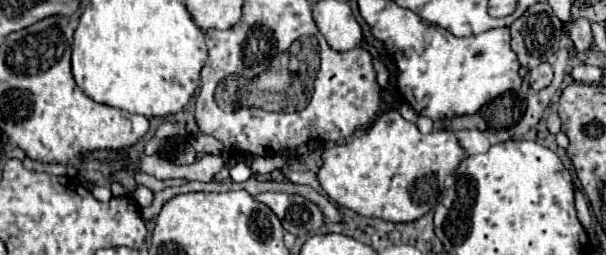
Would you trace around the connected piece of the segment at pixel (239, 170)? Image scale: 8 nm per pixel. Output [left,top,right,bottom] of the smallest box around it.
[229,162,251,182]

